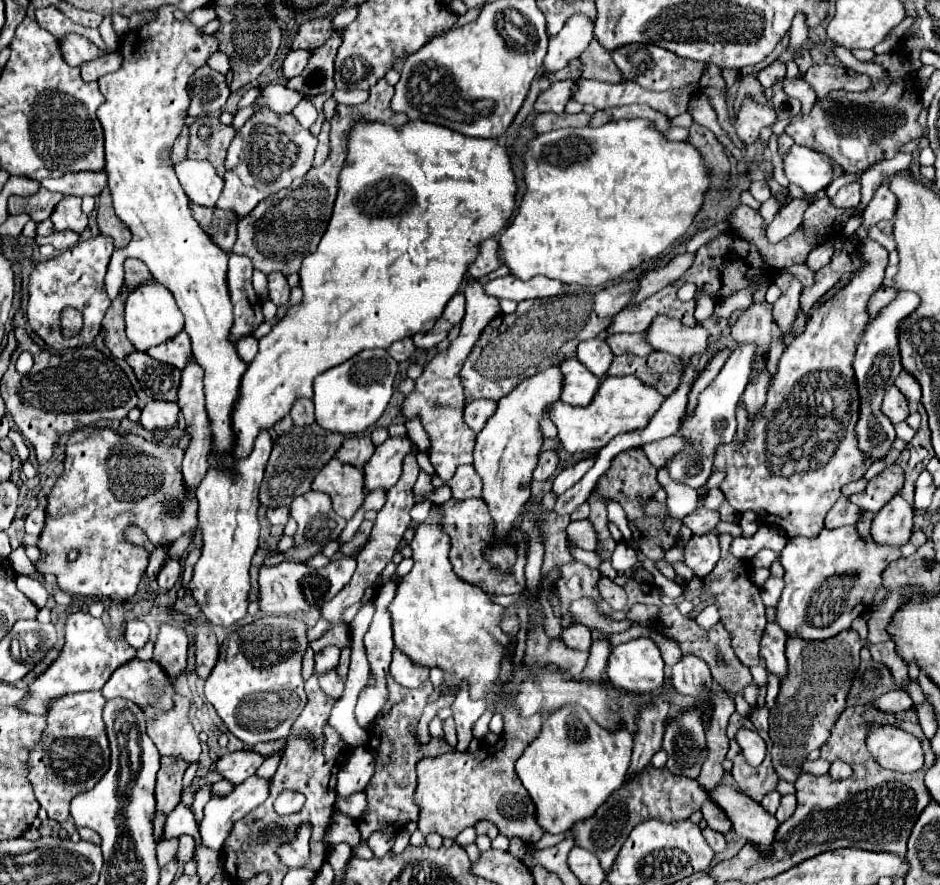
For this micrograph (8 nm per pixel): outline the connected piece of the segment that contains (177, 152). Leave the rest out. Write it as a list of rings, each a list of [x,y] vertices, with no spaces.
[[[183,126],[181,134],[177,136],[177,140],[175,140],[175,144],[173,144],[173,150],[171,150],[171,160],[173,160],[173,164],[183,162],[183,160],[187,158],[187,142],[189,142],[189,128]]]

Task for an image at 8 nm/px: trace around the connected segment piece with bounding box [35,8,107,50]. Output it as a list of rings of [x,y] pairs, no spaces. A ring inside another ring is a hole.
[[[39,8],[35,10],[35,16],[37,16],[37,22],[41,28],[45,28],[47,32],[51,32],[57,40],[65,38],[67,34],[79,34],[79,36],[85,36],[89,38],[93,44],[97,44],[101,50],[107,50],[103,40],[101,40],[101,34],[99,30],[91,30],[91,28],[85,28],[85,26],[79,26],[75,22],[71,22],[69,18],[65,18],[57,8]]]

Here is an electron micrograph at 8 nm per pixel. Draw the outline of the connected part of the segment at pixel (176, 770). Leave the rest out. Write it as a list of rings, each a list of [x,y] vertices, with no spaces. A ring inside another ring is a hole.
[[[161,758],[161,770],[157,772],[157,818],[155,818],[155,838],[163,834],[165,814],[169,814],[181,802],[181,788],[183,788],[183,774],[189,762],[183,758]]]

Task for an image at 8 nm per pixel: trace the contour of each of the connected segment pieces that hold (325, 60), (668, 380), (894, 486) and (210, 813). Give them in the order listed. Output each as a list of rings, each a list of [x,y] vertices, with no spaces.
[[[335,30],[335,34],[327,40],[327,46],[315,50],[313,58],[305,66],[305,70],[287,82],[289,88],[301,94],[321,94],[321,92],[335,92],[333,82],[333,58],[337,48],[343,42],[343,32]]]
[[[653,352],[645,358],[623,354],[623,356],[613,358],[607,374],[609,376],[631,374],[631,376],[639,378],[643,384],[653,386],[659,394],[667,396],[679,384],[679,378],[683,374],[683,366],[685,364],[681,364],[679,358],[675,358],[671,354]]]
[[[891,464],[881,474],[869,480],[867,488],[859,494],[853,494],[849,500],[867,510],[867,512],[879,512],[895,494],[899,494],[903,488],[903,468],[899,464]]]
[[[247,778],[233,788],[229,796],[211,798],[205,806],[205,818],[199,826],[201,840],[211,850],[221,850],[233,824],[249,814],[267,798],[267,782],[263,778]]]

